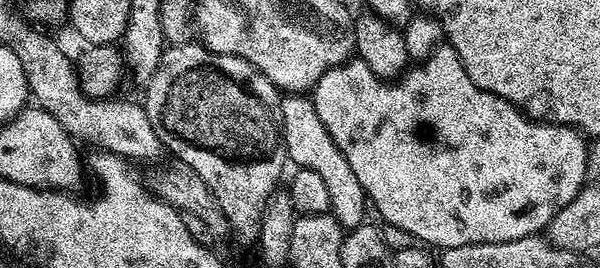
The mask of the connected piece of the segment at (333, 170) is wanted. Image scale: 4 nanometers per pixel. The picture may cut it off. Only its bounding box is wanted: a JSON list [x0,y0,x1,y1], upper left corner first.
[281,93,367,231]

